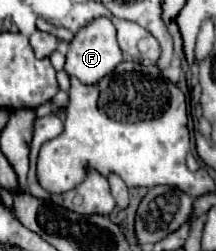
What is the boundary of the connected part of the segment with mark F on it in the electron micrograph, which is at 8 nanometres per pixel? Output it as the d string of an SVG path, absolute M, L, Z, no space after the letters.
M101 17L95 19L93 23L89 23L87 27L83 27L73 41L69 43L69 51L67 51L67 63L65 63L65 71L73 77L77 77L81 83L85 85L93 85L99 79L103 79L105 75L109 75L119 63L123 61L121 49L117 45L117 37L115 37L115 27L109 19Z

